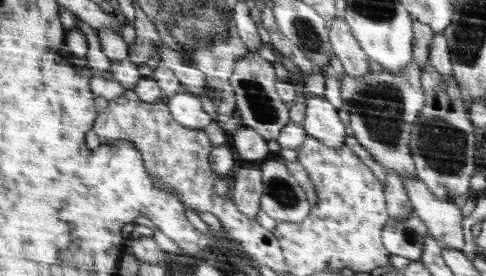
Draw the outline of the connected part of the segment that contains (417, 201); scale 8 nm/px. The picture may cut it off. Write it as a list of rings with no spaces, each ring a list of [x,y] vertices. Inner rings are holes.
[[[416,176],[403,178],[412,210],[428,228],[428,234],[444,242],[445,246],[461,250],[465,234],[461,227],[462,215],[454,202],[439,200]]]

